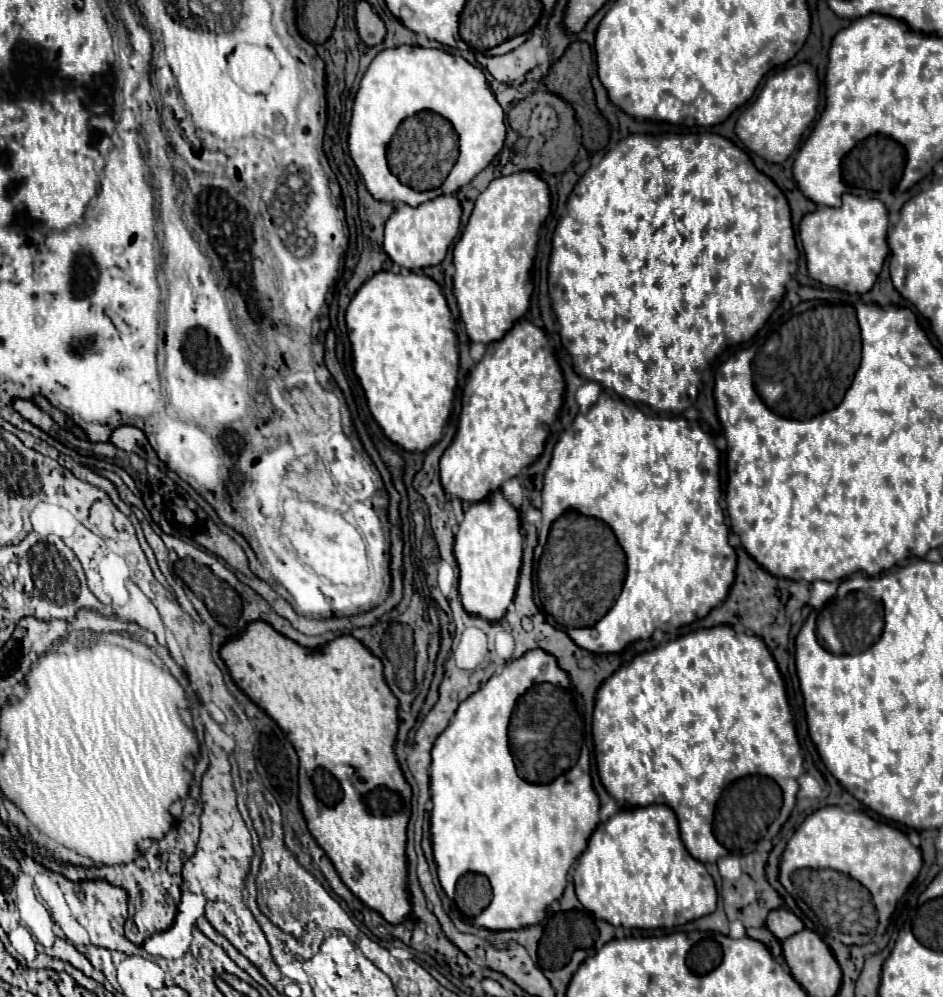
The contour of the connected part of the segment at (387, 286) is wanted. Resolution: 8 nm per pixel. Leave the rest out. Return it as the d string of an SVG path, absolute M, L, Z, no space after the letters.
M379 271L355 293L347 307L345 321L353 347L355 375L365 389L367 405L375 421L383 433L403 449L427 451L443 435L443 427L447 425L453 407L459 371L459 349L457 335L453 331L453 317L439 283L423 273Z

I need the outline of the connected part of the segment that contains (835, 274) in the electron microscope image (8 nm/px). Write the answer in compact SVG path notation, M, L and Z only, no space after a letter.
M845 193L841 207L817 207L813 213L807 213L799 225L809 275L827 287L837 287L847 293L867 293L873 287L877 275L881 273L885 257L889 255L887 229L889 229L889 213L879 199L863 199Z

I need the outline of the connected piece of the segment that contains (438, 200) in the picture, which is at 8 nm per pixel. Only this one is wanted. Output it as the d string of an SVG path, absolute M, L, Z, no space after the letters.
M439 195L417 207L401 205L393 211L393 215L385 223L383 247L397 267L423 269L429 265L437 265L445 259L449 245L453 243L455 235L459 233L461 215L463 215L461 203L455 195Z

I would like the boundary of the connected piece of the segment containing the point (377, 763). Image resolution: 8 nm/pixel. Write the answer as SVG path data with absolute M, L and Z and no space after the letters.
M263 621L251 623L241 637L223 645L221 657L237 687L261 707L293 743L299 755L299 803L303 815L311 835L333 861L343 883L365 905L381 913L385 921L391 925L403 923L411 915L405 881L405 845L413 791L395 755L399 701L385 683L381 659L373 657L373 653L351 635L341 635L319 649L307 649L283 637Z

